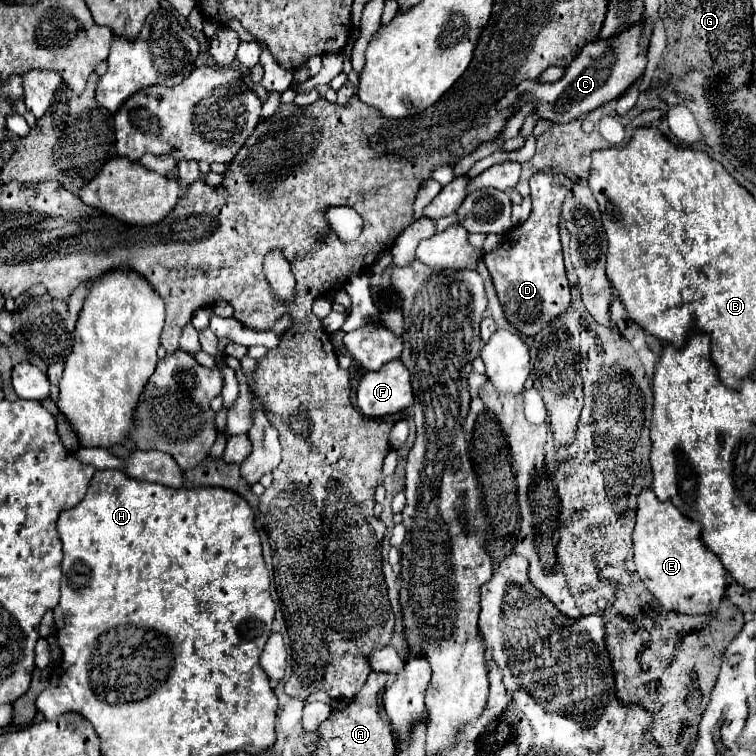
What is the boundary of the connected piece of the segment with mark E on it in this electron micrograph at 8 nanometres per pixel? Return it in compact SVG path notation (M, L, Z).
M653 490L639 494L639 510L633 532L635 566L639 578L657 598L661 608L681 614L715 616L727 588L727 572L721 560L709 552L699 538L699 524L689 522L671 506L671 502L657 502Z

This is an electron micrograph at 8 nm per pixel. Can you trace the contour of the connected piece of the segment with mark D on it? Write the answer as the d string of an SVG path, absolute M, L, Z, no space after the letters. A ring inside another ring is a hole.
M541 172L533 174L529 186L533 198L533 210L529 218L511 228L503 236L497 250L483 256L507 320L525 336L537 334L545 324L565 314L571 300L559 240L559 216L567 190L561 182L557 182L557 178Z

